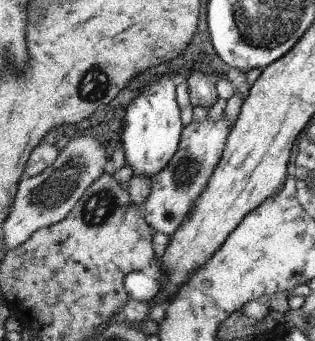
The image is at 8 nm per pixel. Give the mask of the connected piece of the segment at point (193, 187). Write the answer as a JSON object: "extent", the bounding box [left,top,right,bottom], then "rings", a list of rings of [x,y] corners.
{"extent":[142,117,232,237],"rings":[[[222,117],[217,122],[208,119],[202,122],[192,121],[183,128],[176,154],[162,172],[152,176],[150,194],[142,204],[142,213],[154,232],[163,232],[171,237],[176,228],[186,220],[196,198],[204,192],[212,172],[220,162],[232,126],[228,118]]]}

